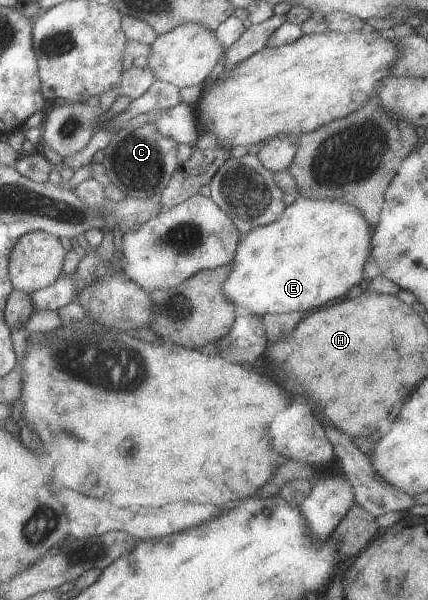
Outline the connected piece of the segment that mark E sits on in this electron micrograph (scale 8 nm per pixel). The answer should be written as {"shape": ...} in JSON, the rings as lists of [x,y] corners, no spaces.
{"shape":[[[300,196],[298,200],[295,200],[291,205],[286,207],[283,217],[278,222],[263,227],[256,227],[248,234],[241,237],[240,246],[235,256],[235,269],[232,271],[231,277],[228,278],[224,285],[224,292],[241,312],[247,312],[249,314],[254,313],[260,317],[268,313],[276,314],[292,311],[300,311],[304,313],[310,312],[310,310],[318,310],[318,308],[322,308],[322,304],[328,304],[328,302],[332,302],[332,300],[346,298],[346,294],[350,292],[350,288],[363,285],[364,278],[366,277],[367,262],[372,253],[371,237],[373,234],[374,228],[369,225],[364,211],[361,211],[352,203],[344,202],[340,199],[322,200]]]}

